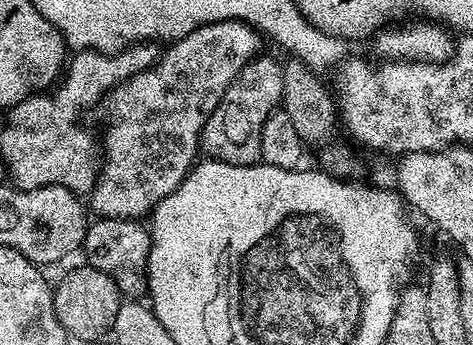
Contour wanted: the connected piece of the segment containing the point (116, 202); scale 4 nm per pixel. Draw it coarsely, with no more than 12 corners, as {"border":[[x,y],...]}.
{"border":[[244,21],[171,42],[113,87],[90,194],[147,218],[261,52]]}

